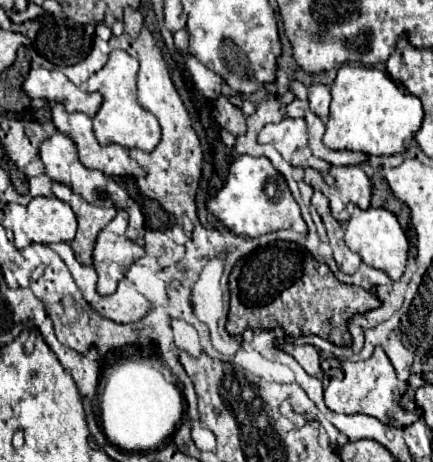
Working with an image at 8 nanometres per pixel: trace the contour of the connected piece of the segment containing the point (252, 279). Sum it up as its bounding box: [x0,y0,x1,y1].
[226,240,380,346]

